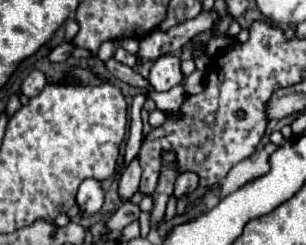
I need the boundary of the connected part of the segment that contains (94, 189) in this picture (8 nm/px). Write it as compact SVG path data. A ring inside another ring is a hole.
M94 179L82 181L82 185L78 189L78 195L76 195L76 203L78 203L80 213L84 217L90 217L96 211L100 211L102 203L104 203L104 191L102 191L100 181L94 181Z

